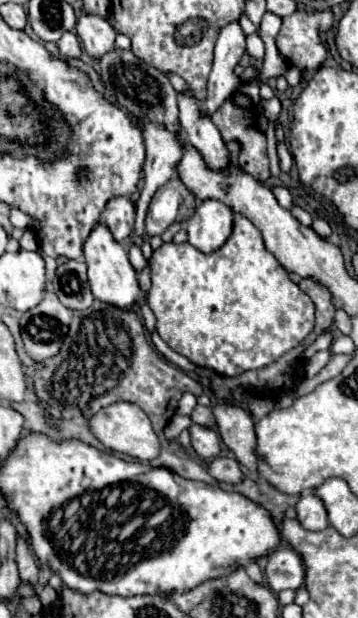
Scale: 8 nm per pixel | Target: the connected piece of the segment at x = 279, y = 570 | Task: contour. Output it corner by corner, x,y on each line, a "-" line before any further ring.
286,543
268,555
266,579
272,591
298,589
304,583
304,565
300,555

